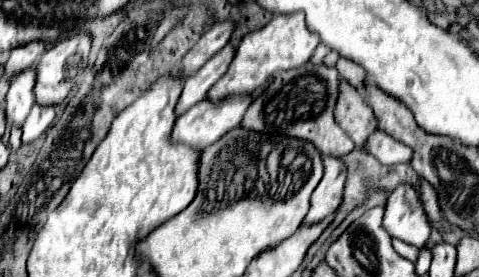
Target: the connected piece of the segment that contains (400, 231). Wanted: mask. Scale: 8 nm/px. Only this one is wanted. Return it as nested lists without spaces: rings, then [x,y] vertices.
[[[399,185],[391,193],[383,215],[383,227],[391,237],[407,241],[419,249],[425,247],[431,233],[431,221],[411,185]]]

